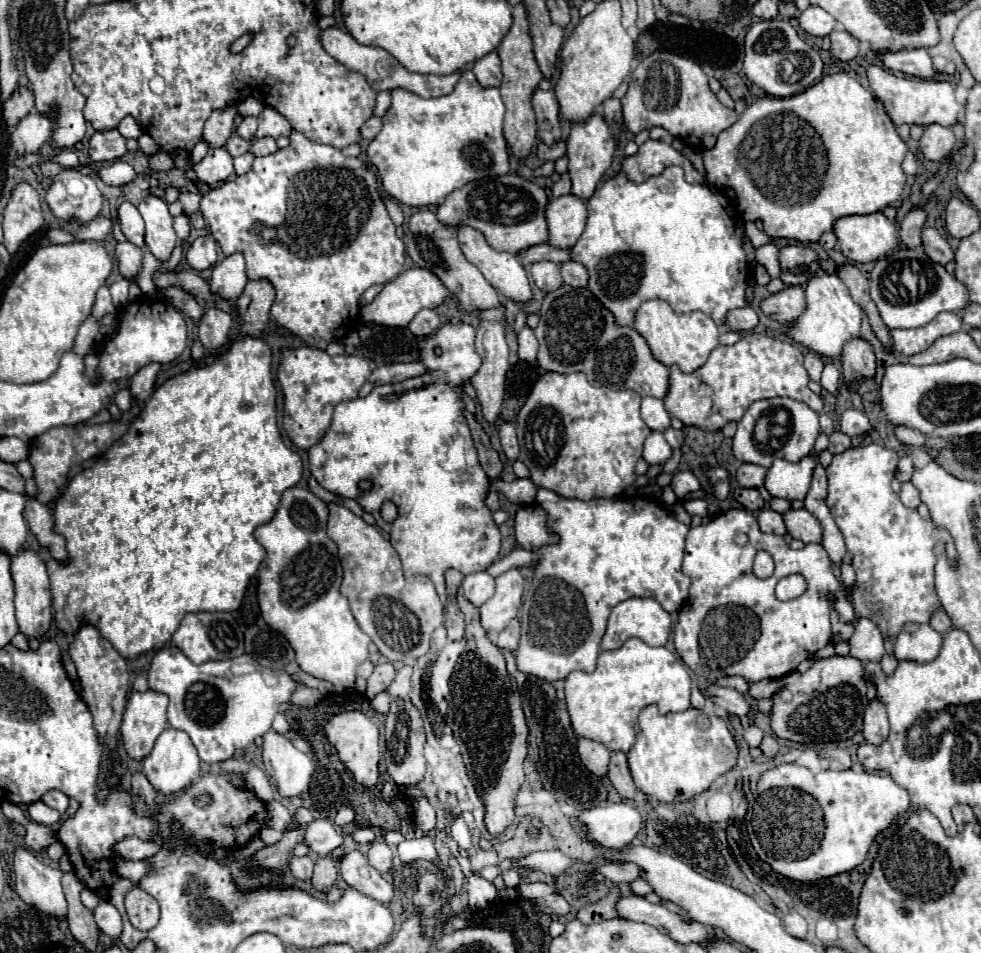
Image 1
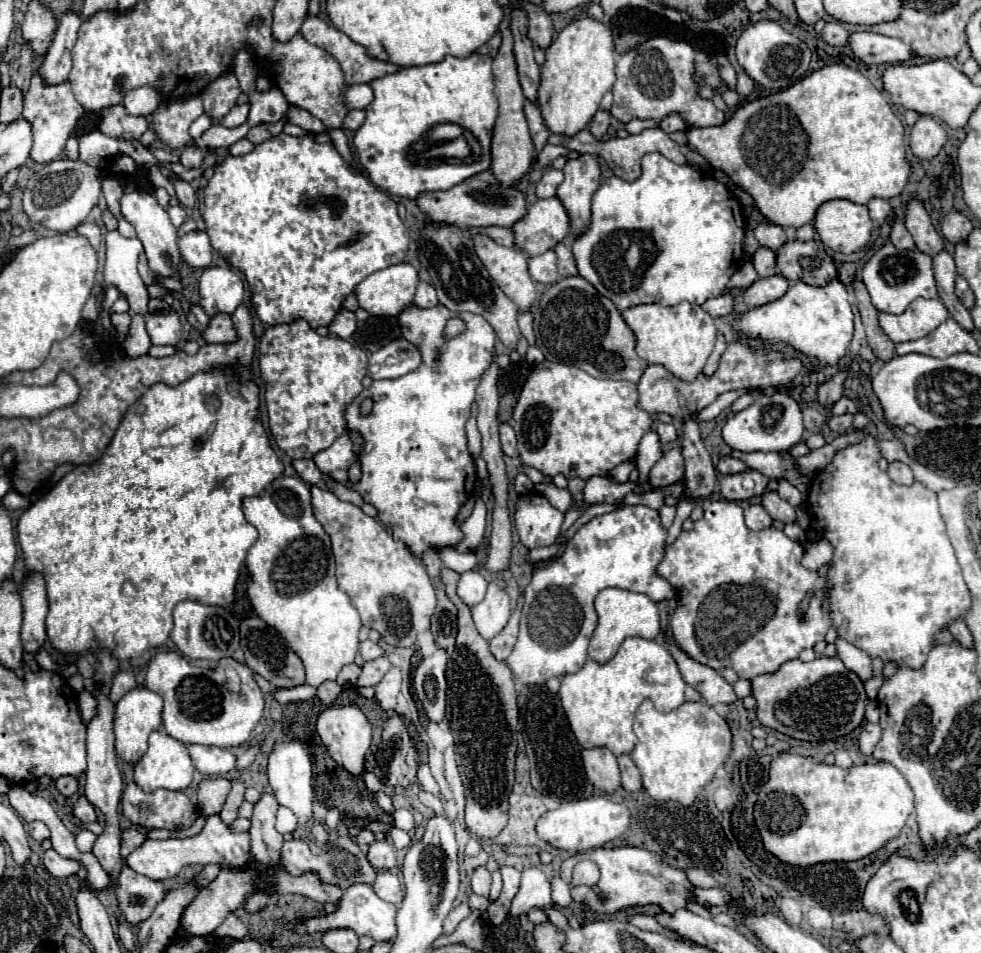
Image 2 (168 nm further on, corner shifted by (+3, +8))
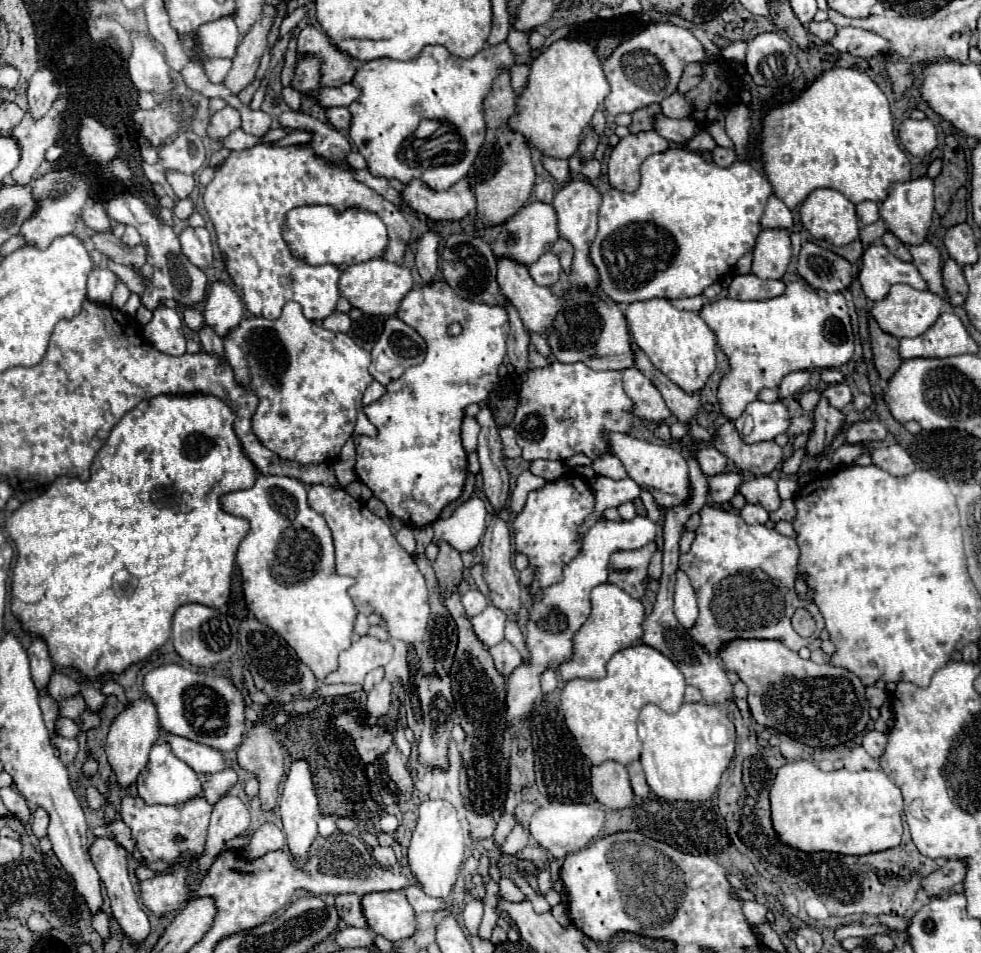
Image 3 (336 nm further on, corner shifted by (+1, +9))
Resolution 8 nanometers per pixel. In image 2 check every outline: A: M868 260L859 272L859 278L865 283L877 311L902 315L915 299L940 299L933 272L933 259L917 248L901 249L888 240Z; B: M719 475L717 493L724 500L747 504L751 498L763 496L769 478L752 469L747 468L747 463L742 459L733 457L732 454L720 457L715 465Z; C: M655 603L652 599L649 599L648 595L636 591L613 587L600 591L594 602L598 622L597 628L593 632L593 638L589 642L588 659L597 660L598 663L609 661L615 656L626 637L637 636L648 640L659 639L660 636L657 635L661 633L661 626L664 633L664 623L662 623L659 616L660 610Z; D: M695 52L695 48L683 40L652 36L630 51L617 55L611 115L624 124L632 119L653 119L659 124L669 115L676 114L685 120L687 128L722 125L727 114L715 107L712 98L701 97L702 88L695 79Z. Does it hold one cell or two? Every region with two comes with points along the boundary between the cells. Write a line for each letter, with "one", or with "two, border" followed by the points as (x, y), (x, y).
A: one
B: two, border (747, 470), (733, 474), (719, 476)
C: one
D: one

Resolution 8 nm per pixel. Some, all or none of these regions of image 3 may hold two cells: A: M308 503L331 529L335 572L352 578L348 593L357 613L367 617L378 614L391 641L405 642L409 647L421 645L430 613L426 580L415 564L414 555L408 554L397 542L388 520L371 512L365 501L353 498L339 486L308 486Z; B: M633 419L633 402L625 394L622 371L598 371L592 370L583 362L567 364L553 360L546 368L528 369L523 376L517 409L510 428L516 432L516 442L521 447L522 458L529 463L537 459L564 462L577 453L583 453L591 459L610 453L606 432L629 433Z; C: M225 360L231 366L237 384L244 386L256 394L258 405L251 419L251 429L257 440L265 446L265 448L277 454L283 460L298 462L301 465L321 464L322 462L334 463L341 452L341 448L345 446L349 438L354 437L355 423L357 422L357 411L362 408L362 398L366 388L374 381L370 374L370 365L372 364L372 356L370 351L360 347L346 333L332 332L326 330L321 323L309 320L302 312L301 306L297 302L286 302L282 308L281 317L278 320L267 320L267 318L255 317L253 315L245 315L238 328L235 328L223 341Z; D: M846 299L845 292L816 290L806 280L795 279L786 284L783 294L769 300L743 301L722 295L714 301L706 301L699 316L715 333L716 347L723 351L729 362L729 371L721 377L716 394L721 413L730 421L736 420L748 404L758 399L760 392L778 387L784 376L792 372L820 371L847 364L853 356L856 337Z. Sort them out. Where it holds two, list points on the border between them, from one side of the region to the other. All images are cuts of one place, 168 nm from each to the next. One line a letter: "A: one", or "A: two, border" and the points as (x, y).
A: one
B: one
C: one
D: one

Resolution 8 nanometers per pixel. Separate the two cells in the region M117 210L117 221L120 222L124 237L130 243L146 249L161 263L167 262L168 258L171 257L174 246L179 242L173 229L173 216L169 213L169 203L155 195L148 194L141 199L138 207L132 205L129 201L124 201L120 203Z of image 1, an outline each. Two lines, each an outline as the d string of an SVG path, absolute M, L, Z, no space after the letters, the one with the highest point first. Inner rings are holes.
M146 195L137 209L145 224L144 244L158 261L167 262L174 246L179 242L173 229L173 216L169 213L169 203L155 195Z
M124 201L120 203L117 210L117 221L120 222L119 224L124 237L130 243L134 243L134 245L145 249L145 224L142 214L140 214L136 205L132 205L129 201Z

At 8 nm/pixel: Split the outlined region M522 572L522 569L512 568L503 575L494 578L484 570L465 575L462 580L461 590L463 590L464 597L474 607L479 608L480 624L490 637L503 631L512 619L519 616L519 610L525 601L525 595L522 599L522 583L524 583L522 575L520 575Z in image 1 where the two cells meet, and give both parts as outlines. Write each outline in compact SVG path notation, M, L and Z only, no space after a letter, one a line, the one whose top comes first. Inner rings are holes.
M512 568L496 577L494 595L479 607L480 624L490 637L503 631L519 616L525 601L525 595L522 599L522 572L522 569Z
M486 570L465 575L464 580L462 580L461 590L463 590L464 597L474 607L479 608L494 595L495 578L486 573Z

